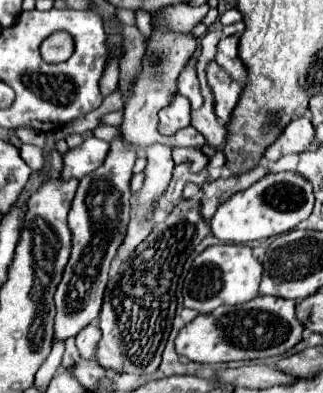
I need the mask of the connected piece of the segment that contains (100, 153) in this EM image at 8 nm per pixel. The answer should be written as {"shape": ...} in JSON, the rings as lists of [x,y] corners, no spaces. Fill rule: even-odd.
{"shape":[[[87,138],[81,146],[67,150],[63,156],[63,168],[59,172],[59,180],[81,180],[95,168],[99,168],[107,156],[109,142]]]}

